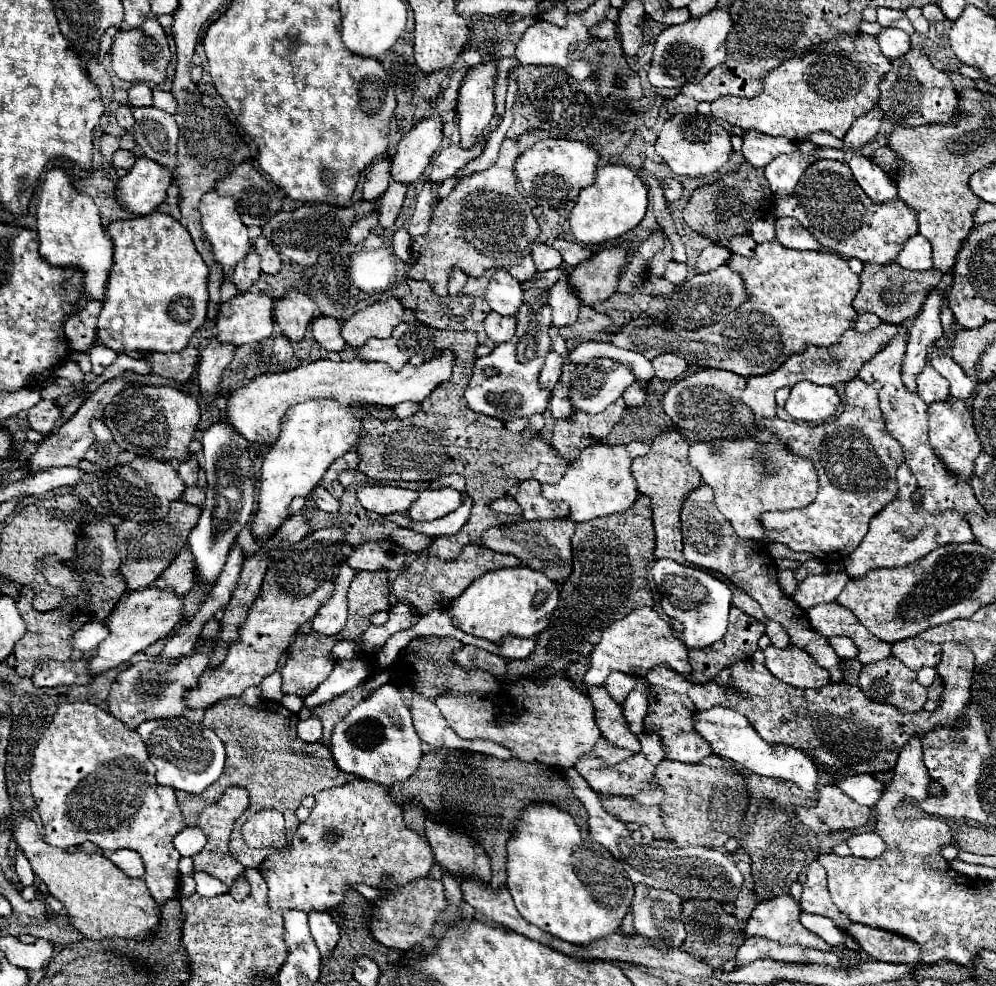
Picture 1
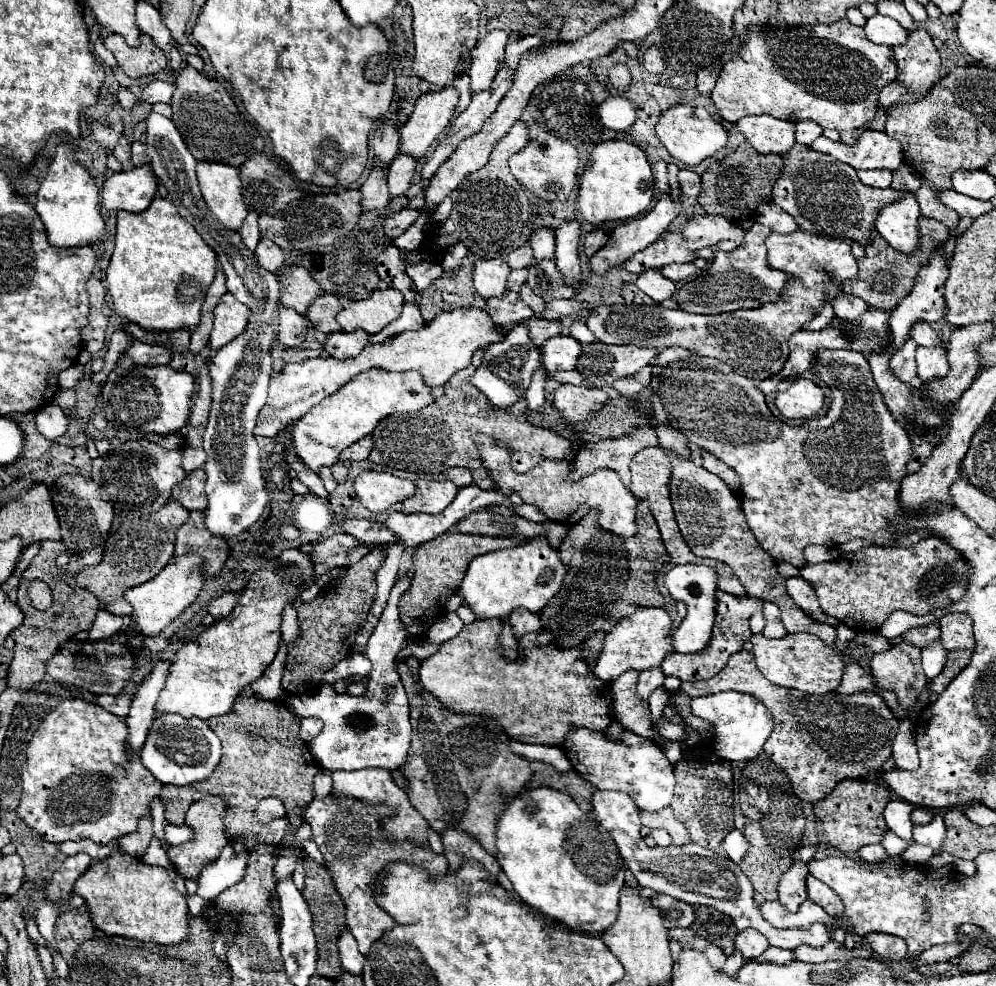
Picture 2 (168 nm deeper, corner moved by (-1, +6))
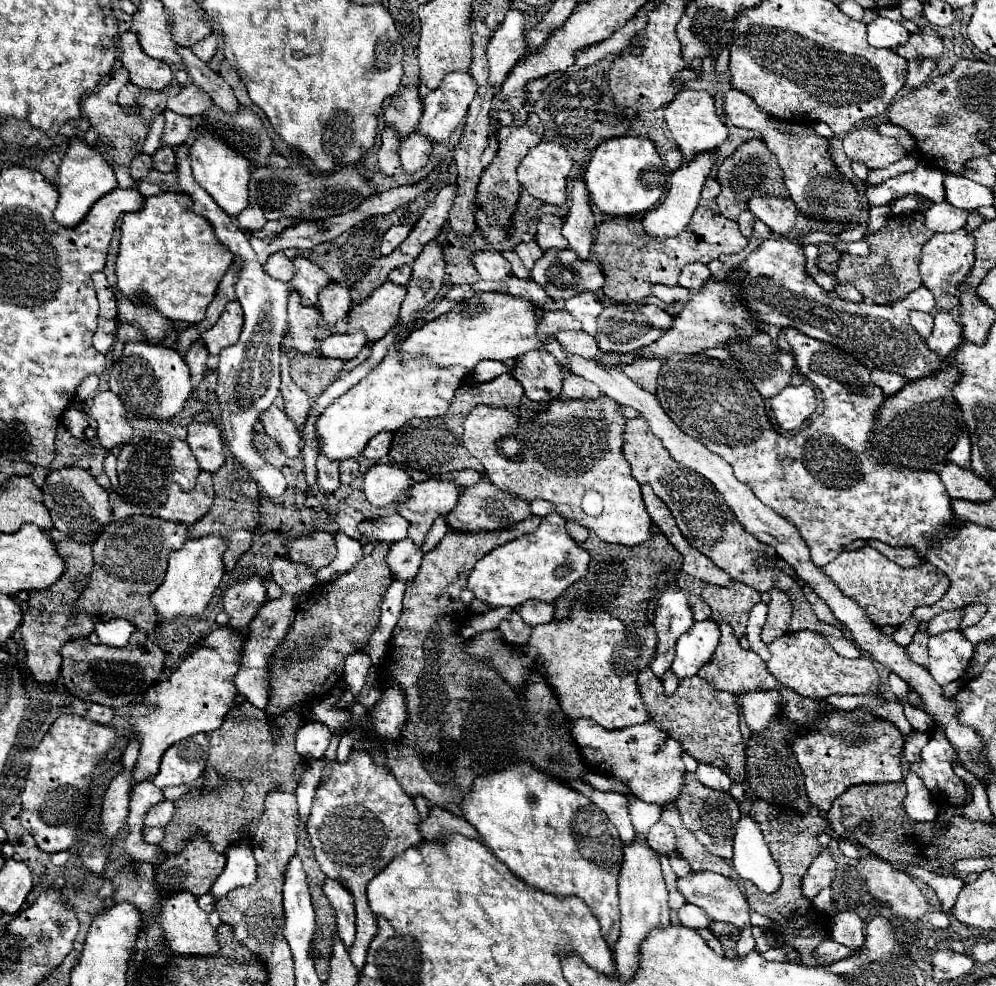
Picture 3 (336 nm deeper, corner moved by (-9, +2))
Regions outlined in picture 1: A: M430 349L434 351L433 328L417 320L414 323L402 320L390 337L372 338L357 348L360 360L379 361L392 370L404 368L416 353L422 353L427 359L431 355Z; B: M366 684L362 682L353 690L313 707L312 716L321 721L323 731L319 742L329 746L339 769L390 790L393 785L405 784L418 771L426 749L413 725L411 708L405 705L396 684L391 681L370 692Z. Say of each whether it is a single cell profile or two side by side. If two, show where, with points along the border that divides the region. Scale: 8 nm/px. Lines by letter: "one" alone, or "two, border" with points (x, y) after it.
A: one
B: two, border (368, 692), (334, 726), (329, 745)

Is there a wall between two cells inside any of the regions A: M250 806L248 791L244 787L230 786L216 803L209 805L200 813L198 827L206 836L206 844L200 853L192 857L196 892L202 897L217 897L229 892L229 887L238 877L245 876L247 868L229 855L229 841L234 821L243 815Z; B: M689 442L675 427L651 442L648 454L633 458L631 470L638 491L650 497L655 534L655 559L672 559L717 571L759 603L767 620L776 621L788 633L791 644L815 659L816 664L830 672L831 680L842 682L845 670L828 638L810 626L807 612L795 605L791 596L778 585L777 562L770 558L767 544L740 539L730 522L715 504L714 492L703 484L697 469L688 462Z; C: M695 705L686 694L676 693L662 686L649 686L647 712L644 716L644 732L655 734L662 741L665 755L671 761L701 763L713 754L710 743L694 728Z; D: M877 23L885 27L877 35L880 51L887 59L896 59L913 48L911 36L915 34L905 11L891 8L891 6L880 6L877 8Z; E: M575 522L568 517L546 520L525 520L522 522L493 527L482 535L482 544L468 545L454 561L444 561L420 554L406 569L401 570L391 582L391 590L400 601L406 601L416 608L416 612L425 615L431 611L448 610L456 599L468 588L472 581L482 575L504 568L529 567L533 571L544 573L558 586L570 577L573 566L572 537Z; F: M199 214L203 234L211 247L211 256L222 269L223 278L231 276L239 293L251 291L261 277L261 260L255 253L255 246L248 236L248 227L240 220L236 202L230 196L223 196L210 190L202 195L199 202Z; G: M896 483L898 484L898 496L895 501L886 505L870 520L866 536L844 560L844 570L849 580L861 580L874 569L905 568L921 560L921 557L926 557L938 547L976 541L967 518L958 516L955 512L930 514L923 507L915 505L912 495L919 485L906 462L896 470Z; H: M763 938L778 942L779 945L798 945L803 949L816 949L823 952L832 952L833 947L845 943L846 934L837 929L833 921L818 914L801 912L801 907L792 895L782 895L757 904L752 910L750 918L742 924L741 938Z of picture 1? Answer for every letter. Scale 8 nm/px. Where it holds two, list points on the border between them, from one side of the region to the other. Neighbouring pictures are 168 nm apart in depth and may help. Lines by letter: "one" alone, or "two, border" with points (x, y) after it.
A: two, border (194, 872), (208, 872), (228, 888)
B: two, border (703, 484), (692, 490), (681, 503), (679, 513), (680, 532), (682, 554), (685, 558)
C: one
D: two, border (885, 28), (901, 28), (910, 36)
E: two, border (482, 544), (497, 552), (513, 554), (521, 565)
F: two, border (251, 244), (245, 259), (235, 265), (231, 275)
G: one
H: two, border (801, 912), (799, 914), (799, 922), (832, 947)

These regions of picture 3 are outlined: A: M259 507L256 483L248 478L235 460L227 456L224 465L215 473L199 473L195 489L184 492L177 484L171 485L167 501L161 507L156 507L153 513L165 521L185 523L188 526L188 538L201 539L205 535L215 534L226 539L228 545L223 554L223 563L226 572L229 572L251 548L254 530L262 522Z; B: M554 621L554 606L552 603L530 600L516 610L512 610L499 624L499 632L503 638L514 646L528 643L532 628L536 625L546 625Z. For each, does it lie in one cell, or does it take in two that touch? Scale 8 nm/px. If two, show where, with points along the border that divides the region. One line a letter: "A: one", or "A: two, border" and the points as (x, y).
A: two, border (212, 474), (214, 490), (212, 504), (201, 518), (188, 526)
B: two, border (516, 609), (516, 612), (531, 628)

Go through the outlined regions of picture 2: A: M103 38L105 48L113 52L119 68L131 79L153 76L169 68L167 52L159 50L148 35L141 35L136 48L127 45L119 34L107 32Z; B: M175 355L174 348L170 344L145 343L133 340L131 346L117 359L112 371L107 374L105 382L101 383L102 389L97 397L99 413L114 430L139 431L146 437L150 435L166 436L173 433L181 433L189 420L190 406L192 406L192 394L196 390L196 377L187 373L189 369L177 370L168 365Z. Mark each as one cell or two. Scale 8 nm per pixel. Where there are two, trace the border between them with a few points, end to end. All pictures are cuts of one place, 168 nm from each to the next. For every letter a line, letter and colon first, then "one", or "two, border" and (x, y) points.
A: one
B: two, border (124, 355), (129, 355), (140, 363), (167, 364)

